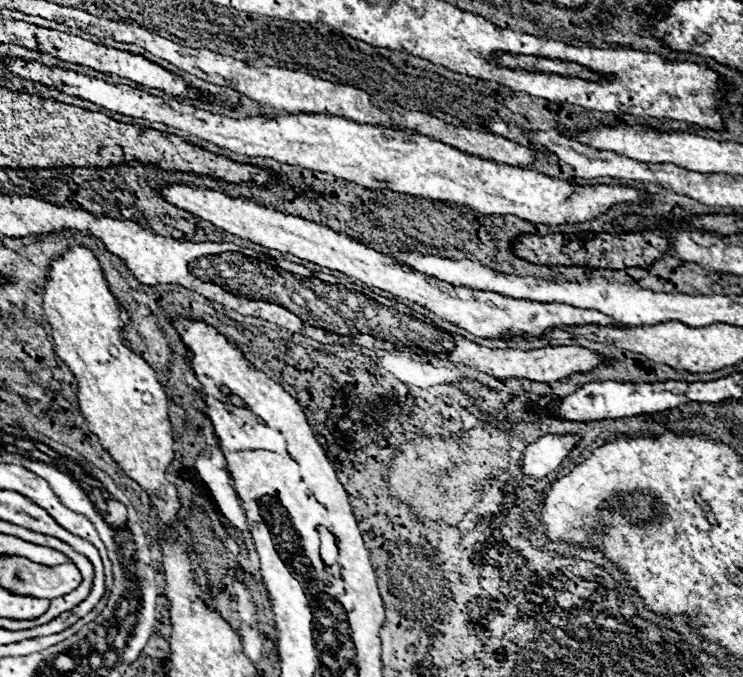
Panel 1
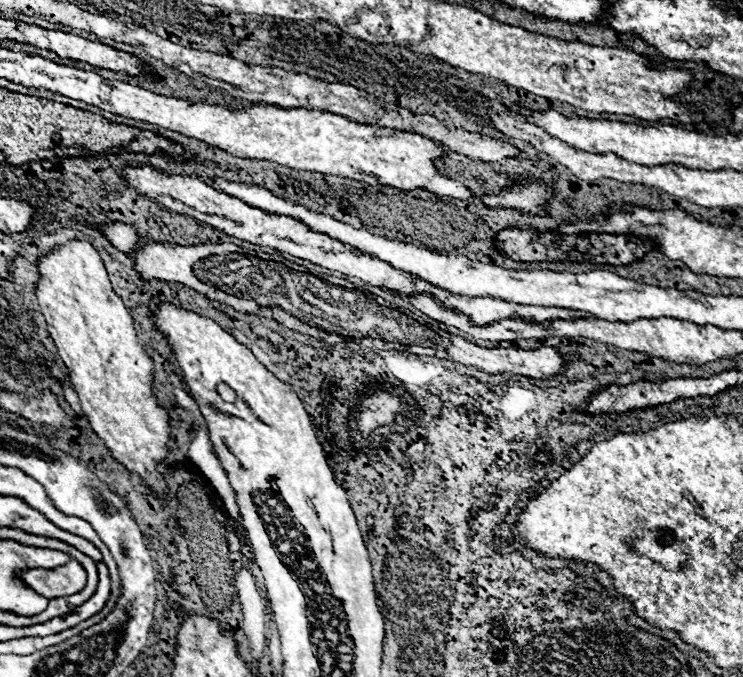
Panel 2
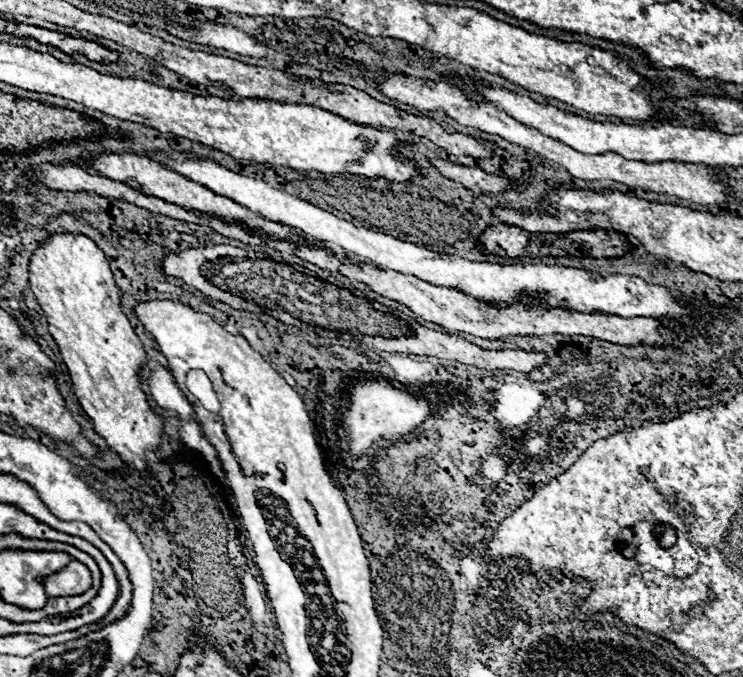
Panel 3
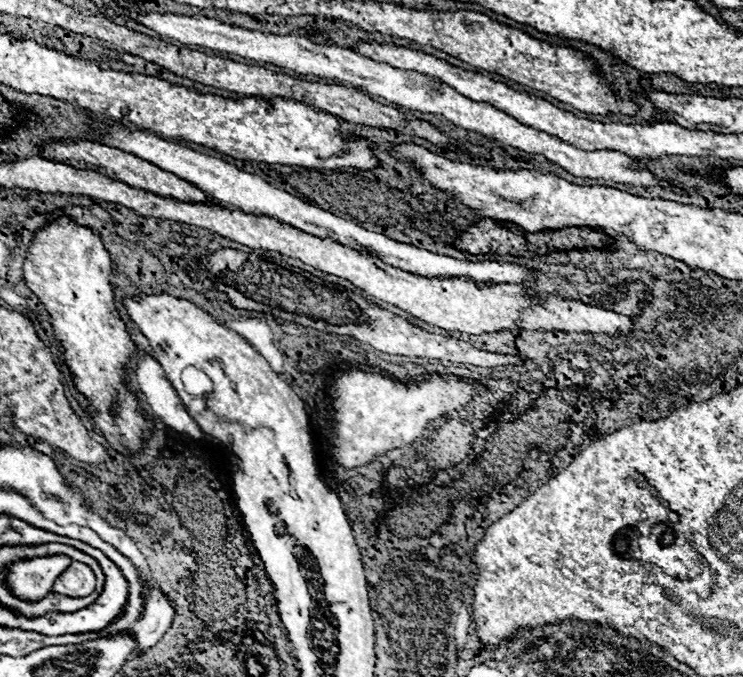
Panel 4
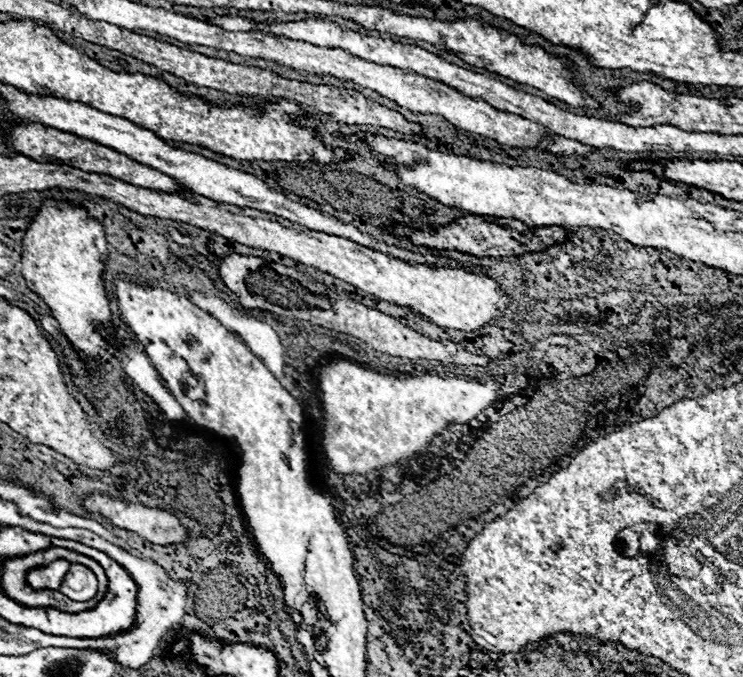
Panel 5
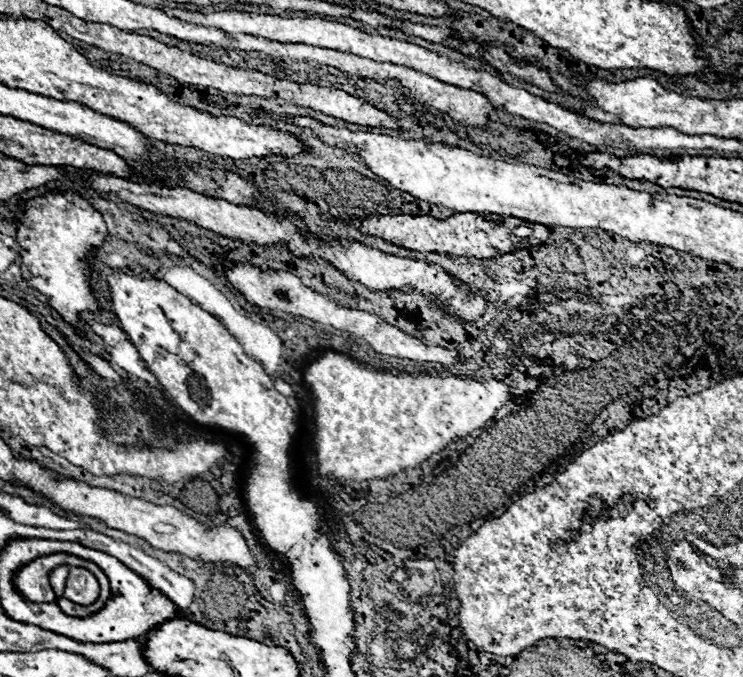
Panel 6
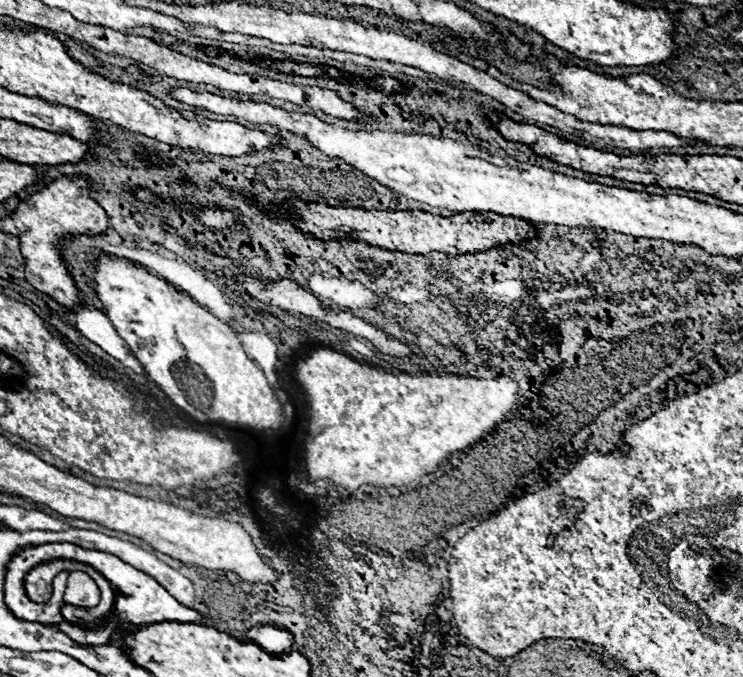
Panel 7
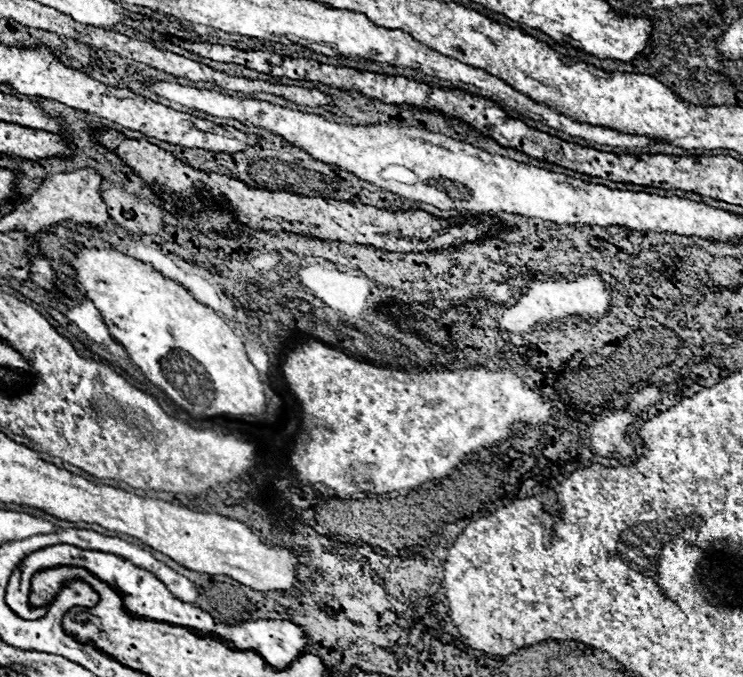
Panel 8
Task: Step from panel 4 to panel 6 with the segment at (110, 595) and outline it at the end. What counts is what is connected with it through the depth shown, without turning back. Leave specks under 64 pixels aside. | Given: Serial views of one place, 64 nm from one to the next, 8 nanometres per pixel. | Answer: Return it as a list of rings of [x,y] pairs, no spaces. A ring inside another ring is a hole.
[[[84,548],[84,560],[90,560],[98,568],[102,568],[104,574],[108,576],[110,588],[112,588],[110,602],[100,612],[88,616],[88,642],[100,644],[100,642],[118,642],[118,640],[126,640],[126,638],[136,638],[164,620],[182,616],[182,614],[178,614],[178,608],[162,592],[150,588],[150,584],[144,578],[140,578],[136,572],[132,572],[126,564],[122,564],[114,556],[104,554],[100,550]]]

